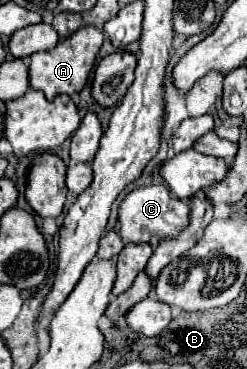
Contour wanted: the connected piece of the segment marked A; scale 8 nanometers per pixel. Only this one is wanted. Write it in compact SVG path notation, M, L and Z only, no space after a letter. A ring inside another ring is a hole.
M85 26L81 30L77 30L75 34L71 34L69 38L61 40L53 50L45 50L45 52L35 52L31 56L31 66L29 66L29 84L35 90L41 90L45 94L47 100L59 96L59 94L75 94L81 92L81 88L85 86L89 72L93 70L97 52L103 44L103 34L99 28L95 26Z

